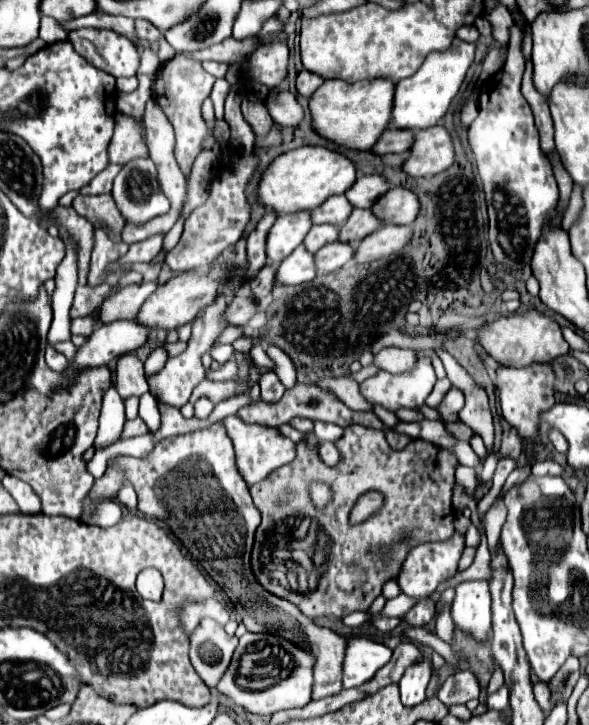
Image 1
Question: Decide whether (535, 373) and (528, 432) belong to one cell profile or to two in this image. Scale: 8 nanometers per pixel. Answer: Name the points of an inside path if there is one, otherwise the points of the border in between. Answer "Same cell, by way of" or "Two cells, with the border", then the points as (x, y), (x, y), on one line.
Same cell, by way of (536, 402)

